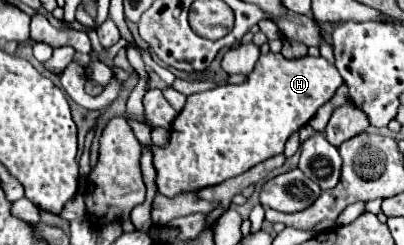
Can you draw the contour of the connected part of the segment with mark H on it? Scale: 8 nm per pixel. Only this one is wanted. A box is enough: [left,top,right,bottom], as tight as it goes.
[129,53,343,197]

